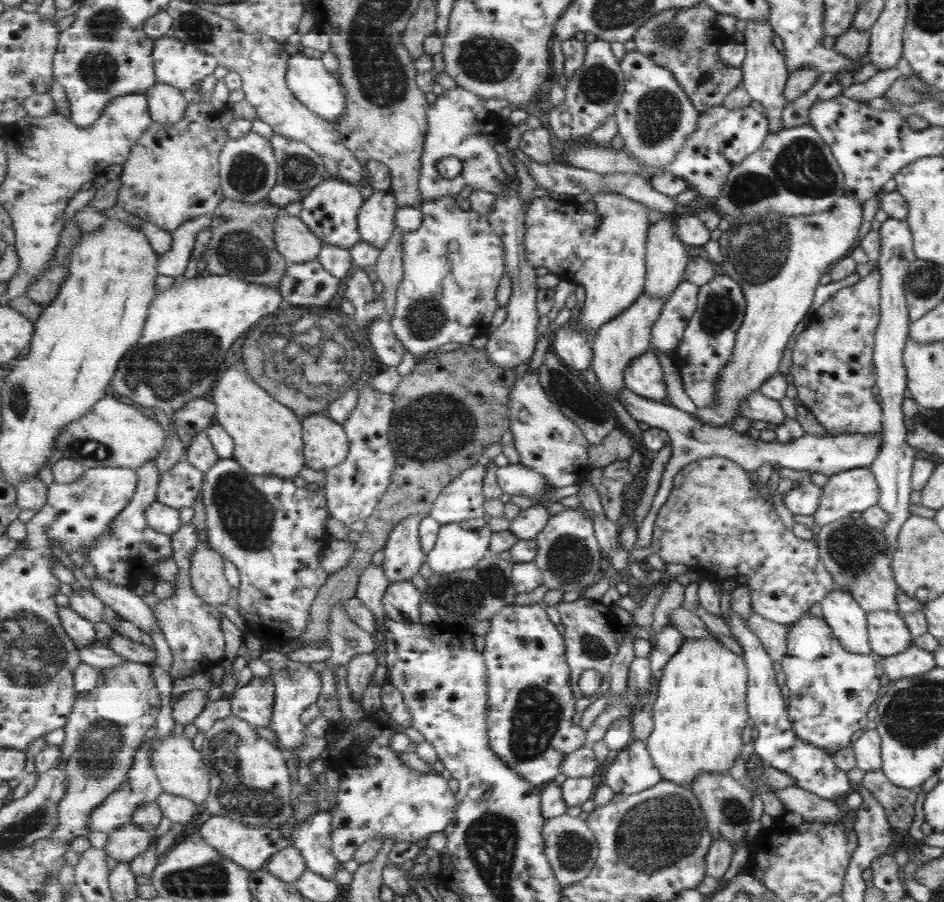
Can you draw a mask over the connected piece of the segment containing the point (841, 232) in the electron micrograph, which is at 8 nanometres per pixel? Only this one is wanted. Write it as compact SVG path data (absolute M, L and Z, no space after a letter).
M842 196L826 212L788 218L768 212L762 218L748 220L742 216L731 221L731 230L722 240L724 260L719 271L742 285L747 296L747 318L736 332L731 359L716 380L713 404L697 408L693 416L714 428L731 427L747 397L760 391L761 384L778 373L796 325L808 314L820 277L854 246L862 212L864 201Z

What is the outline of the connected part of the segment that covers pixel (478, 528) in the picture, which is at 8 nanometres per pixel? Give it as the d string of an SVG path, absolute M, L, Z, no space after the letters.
M479 518L464 520L464 522L443 525L439 539L434 550L430 552L428 562L434 570L434 574L455 574L456 572L472 570L491 553L492 538L495 531L488 519Z

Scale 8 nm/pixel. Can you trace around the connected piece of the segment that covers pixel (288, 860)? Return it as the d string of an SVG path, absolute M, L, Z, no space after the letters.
M289 847L287 850L280 852L266 866L267 870L273 872L275 876L292 884L306 875L306 872L309 872L308 862L302 850L296 847Z

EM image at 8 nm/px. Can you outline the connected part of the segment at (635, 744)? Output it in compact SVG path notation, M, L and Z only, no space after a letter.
M634 740L626 750L616 753L606 772L606 785L610 785L618 795L640 794L660 784L665 778L648 748L646 741Z

